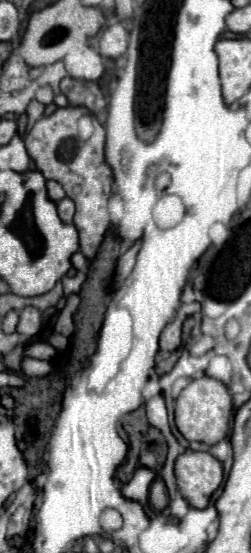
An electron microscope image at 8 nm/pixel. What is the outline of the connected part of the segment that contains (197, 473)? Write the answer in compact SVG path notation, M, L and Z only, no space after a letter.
M184 452L176 460L178 490L194 508L206 508L222 480L222 464L208 452Z

